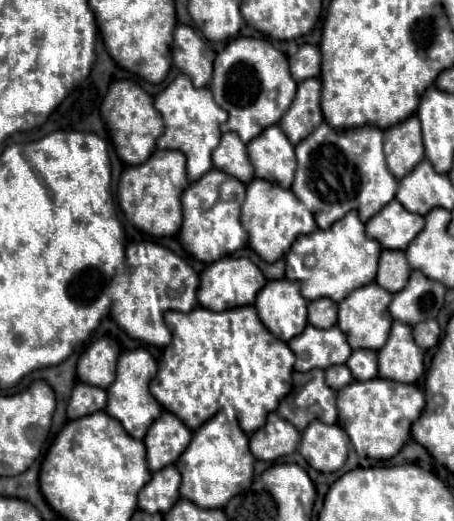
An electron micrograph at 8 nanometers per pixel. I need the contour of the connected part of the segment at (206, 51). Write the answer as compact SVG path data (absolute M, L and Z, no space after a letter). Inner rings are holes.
M178 25L174 29L172 57L174 65L194 79L194 87L206 87L210 83L216 53L192 27Z

